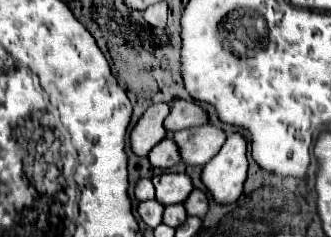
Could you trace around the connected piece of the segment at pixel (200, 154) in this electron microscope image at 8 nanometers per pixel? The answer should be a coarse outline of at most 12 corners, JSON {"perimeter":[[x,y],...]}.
{"perimeter":[[215,125],[175,131],[183,163],[205,165],[227,133]]}

